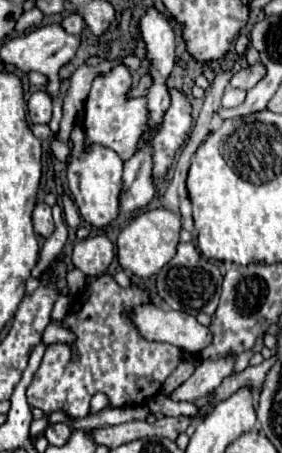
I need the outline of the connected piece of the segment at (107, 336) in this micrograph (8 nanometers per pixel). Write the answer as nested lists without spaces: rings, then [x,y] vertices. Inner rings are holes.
[[[101,274],[91,280],[85,292],[73,300],[65,318],[65,326],[77,334],[79,358],[73,360],[65,344],[47,346],[43,362],[27,388],[29,406],[41,408],[45,414],[61,410],[75,418],[85,418],[95,392],[105,392],[111,406],[135,406],[149,400],[181,362],[181,350],[167,342],[143,340],[137,328],[123,316],[125,310],[143,302],[149,302],[149,298],[137,284],[121,288],[111,274]]]

